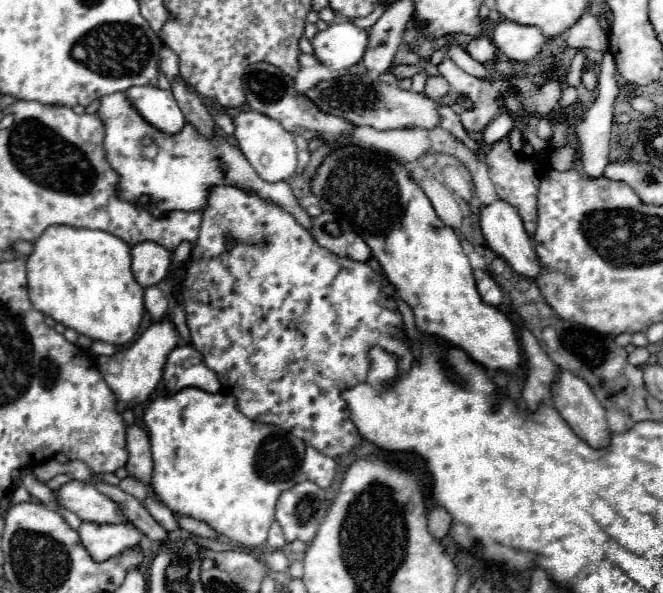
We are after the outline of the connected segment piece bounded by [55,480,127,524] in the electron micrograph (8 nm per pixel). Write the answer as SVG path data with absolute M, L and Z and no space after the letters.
M71 480L63 484L59 490L55 490L55 494L59 506L65 506L67 510L75 512L85 522L95 522L95 524L127 522L119 506L87 482Z

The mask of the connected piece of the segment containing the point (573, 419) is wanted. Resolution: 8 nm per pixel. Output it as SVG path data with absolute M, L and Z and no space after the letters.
M561 372L559 380L553 386L553 402L555 402L557 412L573 428L573 432L577 432L577 436L581 436L581 440L585 440L591 448L607 448L609 446L613 432L607 424L607 412L585 380L573 376L571 372Z

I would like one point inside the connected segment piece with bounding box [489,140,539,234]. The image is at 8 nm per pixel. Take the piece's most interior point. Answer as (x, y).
(516, 182)

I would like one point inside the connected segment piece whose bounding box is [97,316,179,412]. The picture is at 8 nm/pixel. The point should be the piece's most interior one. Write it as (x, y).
(132, 375)

